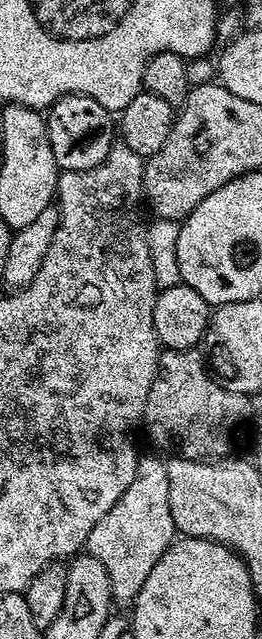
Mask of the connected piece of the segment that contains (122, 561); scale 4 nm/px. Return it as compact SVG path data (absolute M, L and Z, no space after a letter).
M143 455L139 457L139 466L133 483L129 483L121 499L117 499L117 503L113 503L113 507L109 507L109 511L101 515L101 519L97 519L93 531L89 531L85 549L101 561L101 567L105 567L112 602L116 606L131 607L134 606L135 596L139 594L141 587L145 587L145 579L149 579L149 571L153 571L159 557L165 555L165 551L171 548L176 537L177 530L173 523L173 515L169 511L169 477L166 464L162 460L159 462L155 457Z

